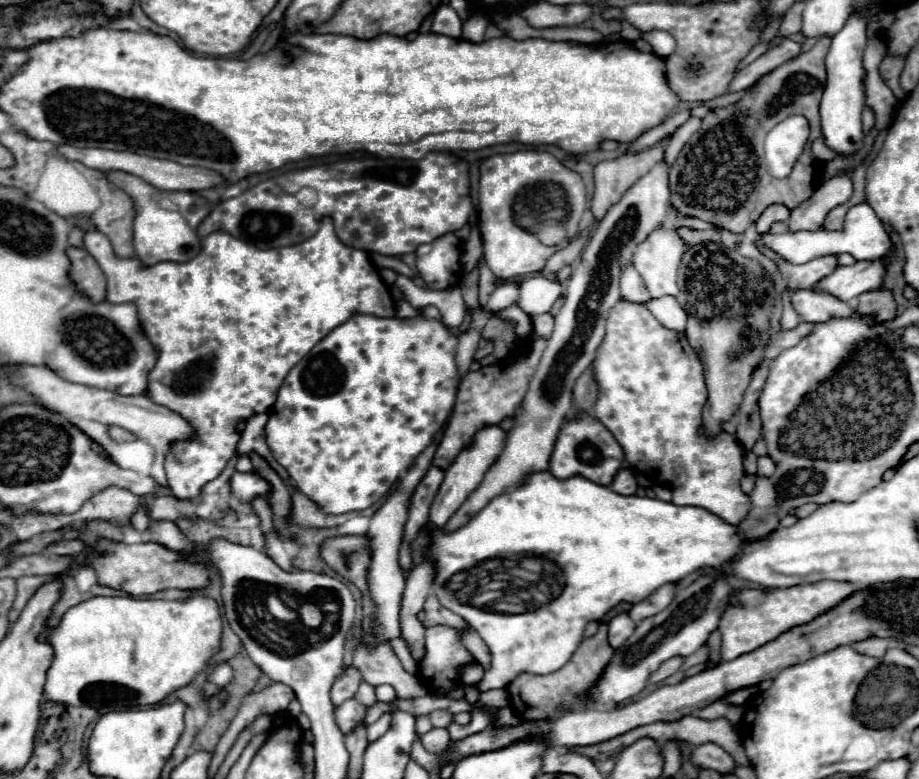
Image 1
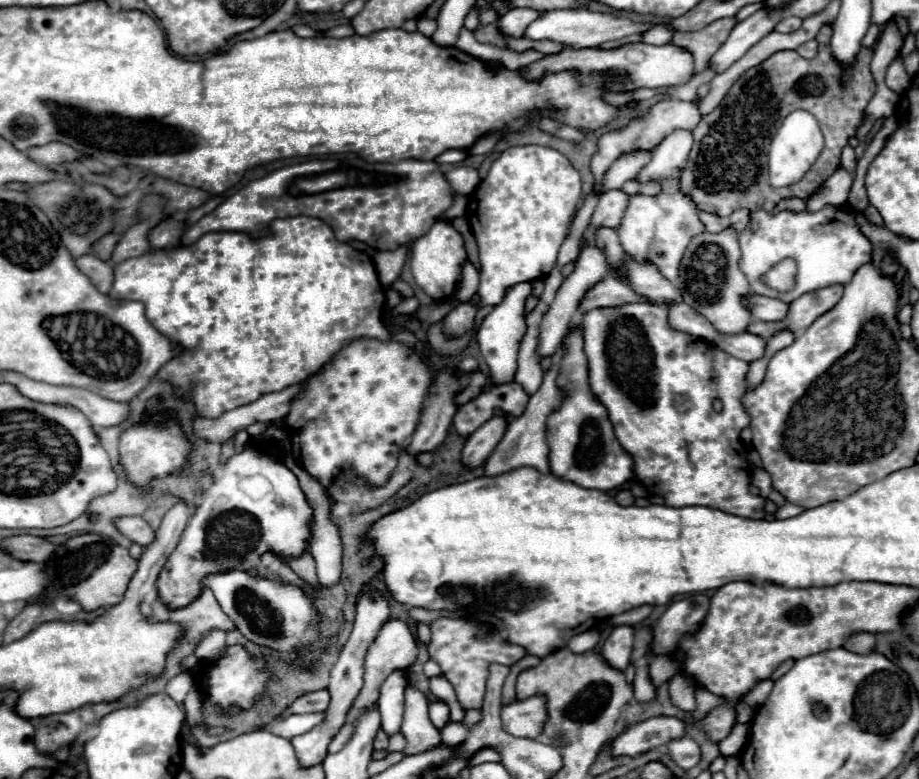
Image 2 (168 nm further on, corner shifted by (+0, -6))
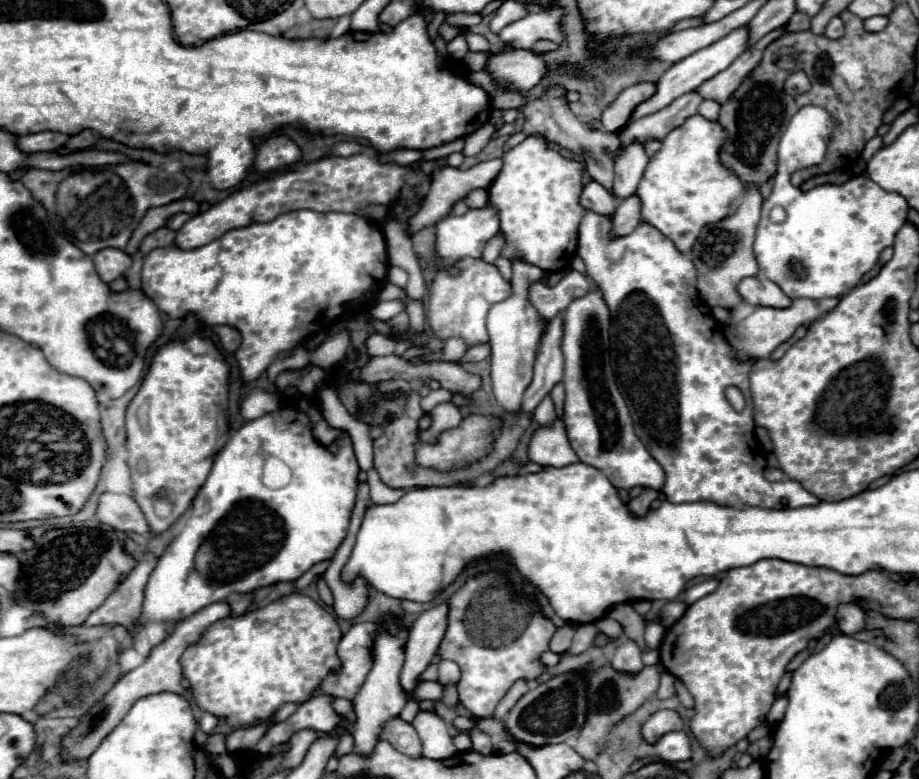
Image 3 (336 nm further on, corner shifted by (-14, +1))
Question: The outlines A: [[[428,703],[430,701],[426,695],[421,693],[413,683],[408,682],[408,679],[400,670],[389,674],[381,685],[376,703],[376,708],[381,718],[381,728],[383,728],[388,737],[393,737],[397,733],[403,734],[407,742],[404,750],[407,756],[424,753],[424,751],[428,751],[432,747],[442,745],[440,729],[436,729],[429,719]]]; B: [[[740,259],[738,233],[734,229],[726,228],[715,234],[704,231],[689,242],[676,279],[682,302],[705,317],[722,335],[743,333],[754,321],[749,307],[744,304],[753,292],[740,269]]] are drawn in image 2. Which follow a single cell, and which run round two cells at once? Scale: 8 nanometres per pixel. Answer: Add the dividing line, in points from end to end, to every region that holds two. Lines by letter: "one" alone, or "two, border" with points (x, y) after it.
A: two, border (407, 681), (403, 691), (404, 720), (400, 726), (401, 732)
B: one

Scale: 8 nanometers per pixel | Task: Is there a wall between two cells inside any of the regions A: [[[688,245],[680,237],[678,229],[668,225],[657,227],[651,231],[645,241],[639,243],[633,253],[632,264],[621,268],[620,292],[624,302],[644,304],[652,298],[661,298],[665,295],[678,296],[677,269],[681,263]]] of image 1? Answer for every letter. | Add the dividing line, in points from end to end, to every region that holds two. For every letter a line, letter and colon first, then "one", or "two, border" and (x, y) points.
A: two, border (632, 264), (642, 279), (646, 290), (652, 297)

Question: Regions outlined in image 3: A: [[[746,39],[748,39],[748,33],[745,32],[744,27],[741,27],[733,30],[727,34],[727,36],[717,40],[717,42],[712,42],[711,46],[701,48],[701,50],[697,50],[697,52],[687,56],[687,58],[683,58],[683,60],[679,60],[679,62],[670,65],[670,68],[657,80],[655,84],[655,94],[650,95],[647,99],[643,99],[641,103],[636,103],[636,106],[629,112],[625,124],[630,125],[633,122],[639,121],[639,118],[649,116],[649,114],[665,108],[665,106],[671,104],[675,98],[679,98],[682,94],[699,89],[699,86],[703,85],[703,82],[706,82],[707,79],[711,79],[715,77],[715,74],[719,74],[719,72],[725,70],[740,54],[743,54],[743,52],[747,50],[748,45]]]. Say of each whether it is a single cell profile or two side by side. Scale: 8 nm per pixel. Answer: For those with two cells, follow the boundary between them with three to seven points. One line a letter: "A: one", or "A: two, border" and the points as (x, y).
A: one

